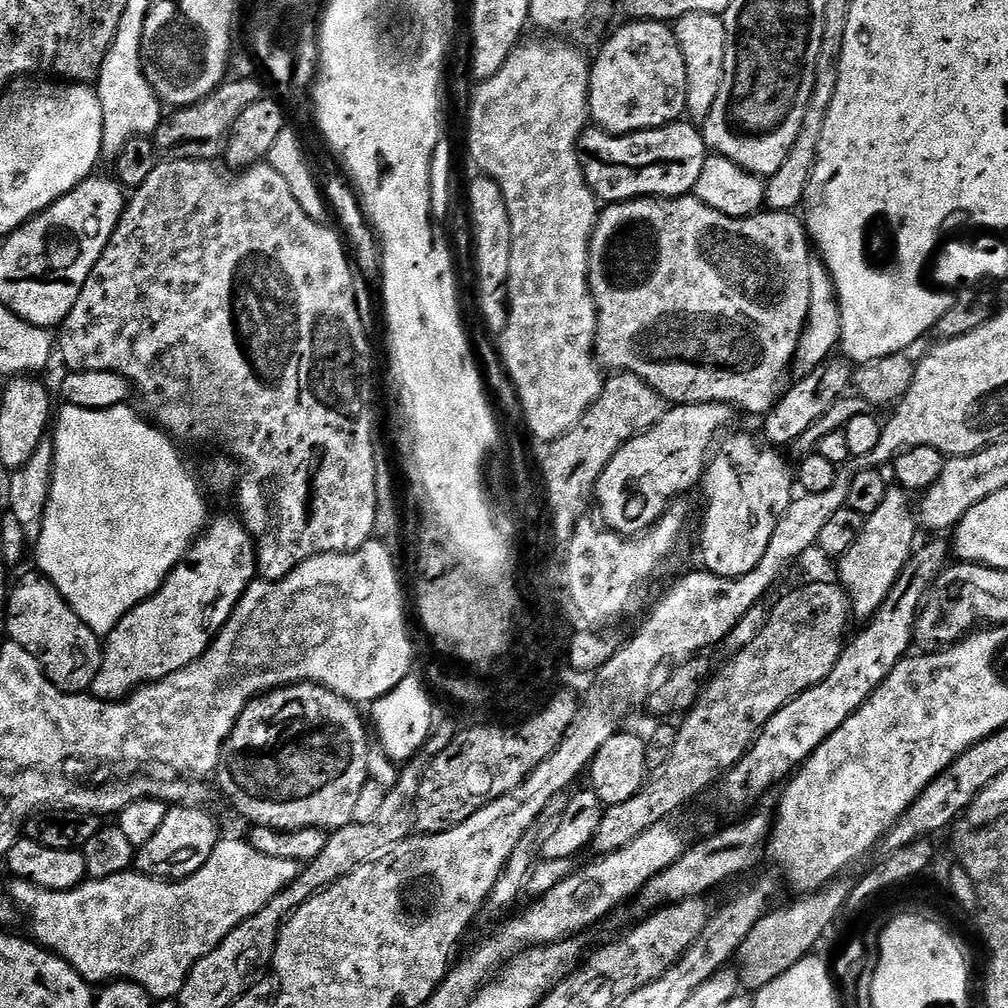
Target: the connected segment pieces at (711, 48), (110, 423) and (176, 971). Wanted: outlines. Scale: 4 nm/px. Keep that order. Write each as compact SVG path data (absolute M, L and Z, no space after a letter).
M690 13L675 21L674 31L687 68L687 117L696 124L703 124L716 102L725 74L727 30L719 15Z
M123 403L113 408L90 410L68 404L61 412L59 409L55 413L54 432L56 428L56 436L54 435L52 440L55 450L52 489L42 522L42 534L34 541L34 556L36 552L37 564L35 567L47 576L50 582L54 582L54 586L64 595L66 602L78 614L78 618L82 618L82 622L86 622L86 626L90 626L90 630L94 630L101 638L107 638L114 630L114 626L118 626L118 622L131 608L138 606L161 588L164 579L178 566L178 562L184 559L184 555L195 544L197 536L204 532L210 520L208 508L204 505L204 496L200 493L200 488L196 485L191 470L184 465L179 450L175 448L177 445L174 443L173 437L128 407L127 403Z
M219 839L210 858L206 864L200 868L194 875L183 878L180 881L175 880L156 880L153 876L143 876L141 872L129 870L122 874L114 874L114 878L106 878L105 880L88 880L80 884L76 888L70 889L69 892L52 892L49 888L39 888L36 884L31 884L25 880L13 879L10 884L10 895L21 909L28 911L28 916L32 919L32 932L35 943L45 947L49 952L54 952L57 956L62 957L85 981L89 984L109 983L117 979L126 979L133 984L141 984L147 990L148 995L155 1001L175 999L181 992L182 986L185 984L185 978L189 976L190 970L203 957L220 945L227 936L242 922L256 915L264 906L269 904L274 897L277 896L286 887L291 885L301 874L301 863L294 859L276 858L267 856L262 852L255 850L249 841L243 840L226 840Z

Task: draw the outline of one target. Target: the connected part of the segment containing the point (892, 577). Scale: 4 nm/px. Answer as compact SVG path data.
M887 487L878 508L865 517L864 526L854 544L839 559L839 583L848 595L853 617L861 622L869 621L883 606L914 553L918 524L913 509L912 512L910 510L909 498L904 488Z

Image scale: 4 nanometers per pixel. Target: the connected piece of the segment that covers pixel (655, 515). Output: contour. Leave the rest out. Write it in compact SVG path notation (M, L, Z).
M723 402L673 405L654 427L618 449L594 491L605 526L629 538L649 530L672 502L703 481L716 434L733 422L734 414L735 409Z

